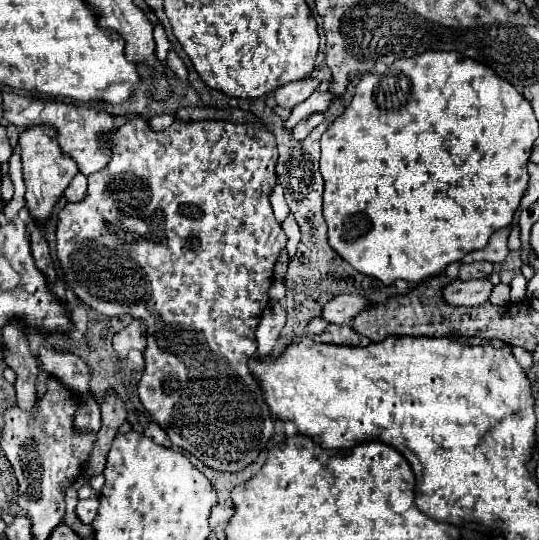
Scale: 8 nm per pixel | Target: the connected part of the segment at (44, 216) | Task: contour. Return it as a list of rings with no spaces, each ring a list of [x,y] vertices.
[[[50,125],[28,127],[20,135],[20,149],[22,149],[22,173],[24,173],[24,183],[26,183],[26,209],[28,209],[30,217],[40,227],[44,227],[48,223],[56,203],[64,195],[66,187],[78,173],[78,167],[70,157],[64,157],[62,149],[58,147],[56,129]]]

